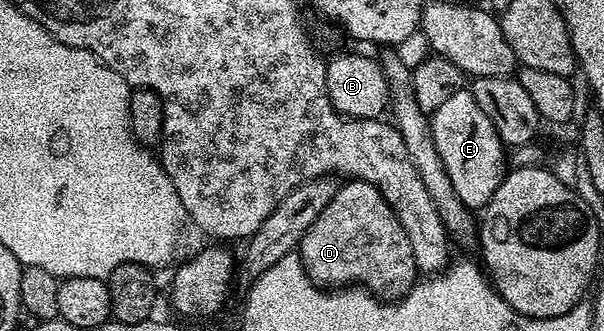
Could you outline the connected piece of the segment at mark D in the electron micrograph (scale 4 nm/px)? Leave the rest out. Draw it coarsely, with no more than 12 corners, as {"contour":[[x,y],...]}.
{"contour":[[365,180],[339,185],[300,240],[315,284],[400,299],[410,238]]}

